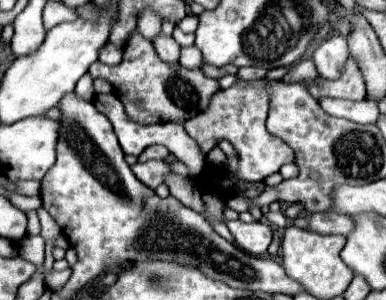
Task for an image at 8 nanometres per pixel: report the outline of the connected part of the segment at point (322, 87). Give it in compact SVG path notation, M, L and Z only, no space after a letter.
M347 60L343 74L337 80L317 78L311 82L303 82L309 94L315 100L321 98L345 98L345 100L365 100L365 82L361 80L361 72L353 60Z

